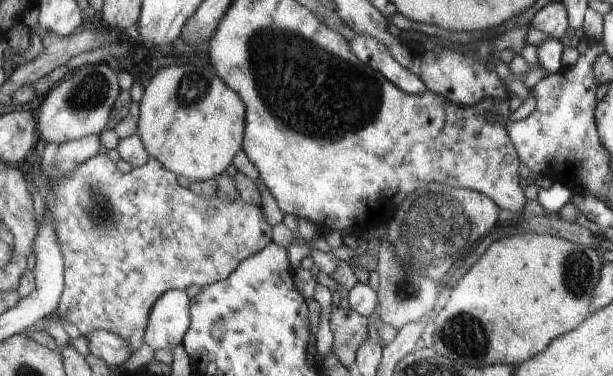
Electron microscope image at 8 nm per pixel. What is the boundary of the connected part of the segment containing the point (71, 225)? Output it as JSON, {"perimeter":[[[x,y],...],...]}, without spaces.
{"perimeter":[[[98,154],[85,161],[85,164],[82,164],[71,176],[60,178],[57,182],[51,182],[42,175],[42,162],[38,160],[31,177],[45,202],[46,209],[50,210],[54,216],[55,231],[64,258],[64,289],[55,312],[56,315],[63,321],[73,323],[83,336],[97,330],[117,333],[119,337],[126,338],[134,346],[134,351],[144,343],[150,313],[154,305],[167,292],[173,289],[187,290],[191,285],[203,288],[227,280],[227,277],[230,277],[244,260],[255,256],[255,253],[262,252],[269,243],[274,241],[273,226],[267,221],[266,214],[259,206],[248,205],[242,200],[223,201],[222,198],[216,196],[204,197],[201,194],[195,194],[190,188],[181,187],[177,181],[178,175],[165,169],[155,157],[150,157],[150,161],[147,161],[146,165],[133,168],[130,173],[122,173],[117,169],[117,163],[111,161],[107,155]]]}

